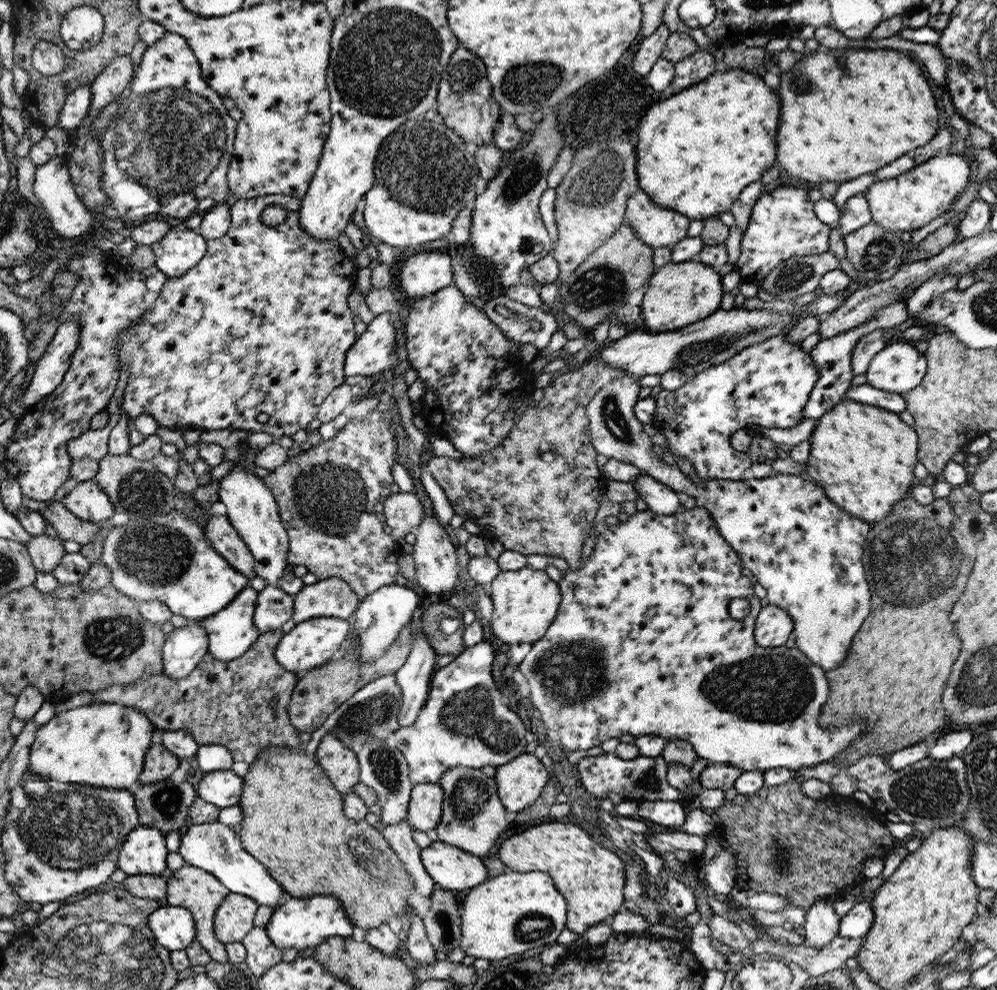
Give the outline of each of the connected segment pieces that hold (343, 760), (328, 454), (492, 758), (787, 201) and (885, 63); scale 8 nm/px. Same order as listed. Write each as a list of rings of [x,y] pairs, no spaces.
[[[332,734],[322,736],[322,742],[318,746],[314,756],[322,769],[326,770],[333,785],[342,794],[353,792],[354,786],[361,782],[361,764],[356,752]]]
[[[372,410],[369,414],[366,414],[362,420],[358,420],[358,422],[356,422],[356,420],[350,420],[343,429],[338,430],[332,439],[321,442],[317,447],[312,447],[306,451],[300,451],[298,455],[288,458],[286,463],[273,471],[270,471],[268,475],[263,477],[266,486],[273,492],[274,498],[277,499],[277,506],[280,508],[282,526],[284,526],[289,533],[290,549],[288,564],[290,567],[295,565],[300,566],[300,564],[302,564],[302,566],[307,567],[308,572],[314,573],[318,580],[326,580],[327,578],[332,577],[344,579],[344,581],[354,589],[354,593],[360,597],[360,600],[368,598],[370,594],[383,586],[396,584],[396,575],[400,573],[397,563],[399,545],[391,535],[384,532],[386,525],[384,524],[384,520],[380,518],[378,500],[390,496],[390,492],[392,492],[390,486],[395,484],[394,477],[392,477],[392,462],[394,462],[395,459],[399,459],[402,455],[397,441],[395,436],[392,435],[390,422],[386,418],[385,413],[379,412],[378,410]]]
[[[483,640],[465,648],[449,666],[435,670],[418,718],[413,725],[396,730],[397,750],[407,761],[413,785],[438,783],[450,768],[496,768],[526,753],[530,735],[518,714],[502,703],[502,694],[492,677],[494,658],[492,644]]]
[[[777,185],[766,189],[753,207],[748,228],[743,233],[741,253],[735,264],[744,284],[760,287],[762,278],[780,263],[792,256],[824,254],[829,250],[828,237],[832,227],[818,220],[813,205],[807,196],[808,190],[800,187]]]
[[[820,48],[816,52],[806,52],[802,60],[788,72],[782,72],[779,76],[780,83],[778,94],[782,100],[782,122],[778,126],[778,164],[790,172],[793,177],[815,183],[816,187],[825,182],[835,182],[840,184],[844,181],[851,181],[858,177],[877,172],[884,166],[890,165],[898,158],[911,155],[911,153],[922,146],[925,146],[938,135],[940,120],[938,120],[938,106],[936,98],[930,87],[924,70],[911,58],[911,55],[893,49],[826,49]]]

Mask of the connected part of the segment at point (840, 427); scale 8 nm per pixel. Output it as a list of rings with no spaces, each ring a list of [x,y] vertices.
[[[846,396],[816,422],[809,439],[811,449],[805,463],[805,472],[814,478],[825,490],[826,496],[838,507],[850,511],[854,517],[868,521],[870,525],[882,521],[892,511],[892,507],[911,492],[912,482],[916,478],[914,466],[919,461],[917,432],[906,425],[899,414],[856,402]]]

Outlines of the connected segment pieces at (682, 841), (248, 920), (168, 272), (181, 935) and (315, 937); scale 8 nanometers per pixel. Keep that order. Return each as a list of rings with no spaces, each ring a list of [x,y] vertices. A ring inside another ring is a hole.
[[[681,829],[665,830],[660,833],[645,835],[645,837],[654,852],[661,854],[673,852],[673,850],[688,850],[690,853],[702,854],[706,848],[705,835],[690,834]]]
[[[230,891],[214,918],[214,933],[218,939],[224,944],[245,940],[256,926],[259,905],[249,896]]]
[[[186,226],[173,227],[160,239],[151,245],[151,248],[156,255],[155,266],[158,267],[169,278],[179,278],[186,273],[189,273],[194,266],[197,266],[198,261],[208,252],[208,240],[202,237],[202,234],[188,229]]]
[[[163,905],[149,914],[148,926],[156,941],[169,952],[185,950],[196,940],[196,920],[183,906]]]
[[[318,894],[302,899],[294,897],[286,899],[273,910],[266,931],[278,950],[304,951],[308,947],[317,947],[329,937],[350,937],[354,932],[354,927],[354,922],[342,907],[341,900],[335,896]]]

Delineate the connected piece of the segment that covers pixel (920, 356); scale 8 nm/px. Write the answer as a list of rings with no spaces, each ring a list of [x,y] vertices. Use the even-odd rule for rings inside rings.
[[[897,341],[872,358],[865,375],[870,385],[904,395],[921,383],[926,371],[925,353],[920,353],[913,344]]]

